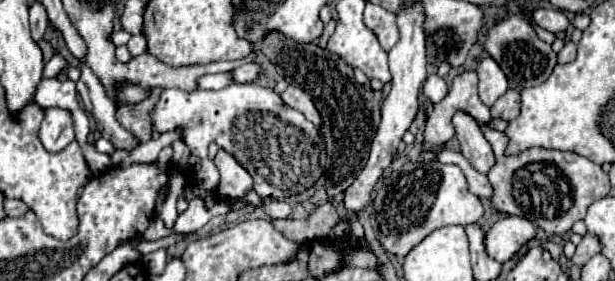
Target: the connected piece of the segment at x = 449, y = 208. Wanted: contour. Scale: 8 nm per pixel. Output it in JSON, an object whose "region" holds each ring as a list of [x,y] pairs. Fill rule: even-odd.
{"region":[[[405,162],[399,172],[389,170],[371,204],[371,220],[379,230],[381,246],[395,254],[407,256],[427,234],[449,224],[475,224],[483,216],[483,206],[475,194],[467,190],[467,180],[459,166],[439,162]]]}

